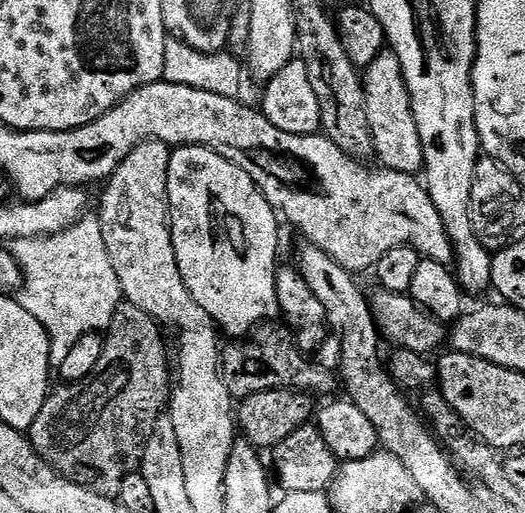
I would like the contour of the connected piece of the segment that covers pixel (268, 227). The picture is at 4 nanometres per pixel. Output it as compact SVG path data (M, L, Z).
M191 144L174 147L172 154L169 163L169 219L173 226L173 245L179 270L195 302L213 316L218 329L226 337L248 337L248 332L256 324L281 316L277 297L277 251L281 248L281 236L277 233L279 213L240 166L213 149Z

